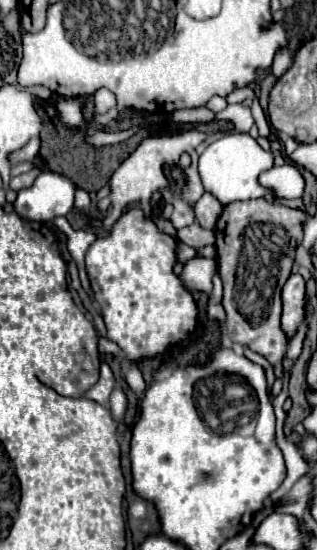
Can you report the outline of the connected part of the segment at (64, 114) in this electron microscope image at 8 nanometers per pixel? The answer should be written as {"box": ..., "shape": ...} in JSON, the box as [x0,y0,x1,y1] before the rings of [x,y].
{"box":[58,97,88,127],"shape":[[[80,97],[80,99],[64,99],[62,103],[58,103],[58,113],[60,119],[68,125],[68,127],[80,127],[86,119],[82,113],[82,105],[88,103],[88,97]]]}

